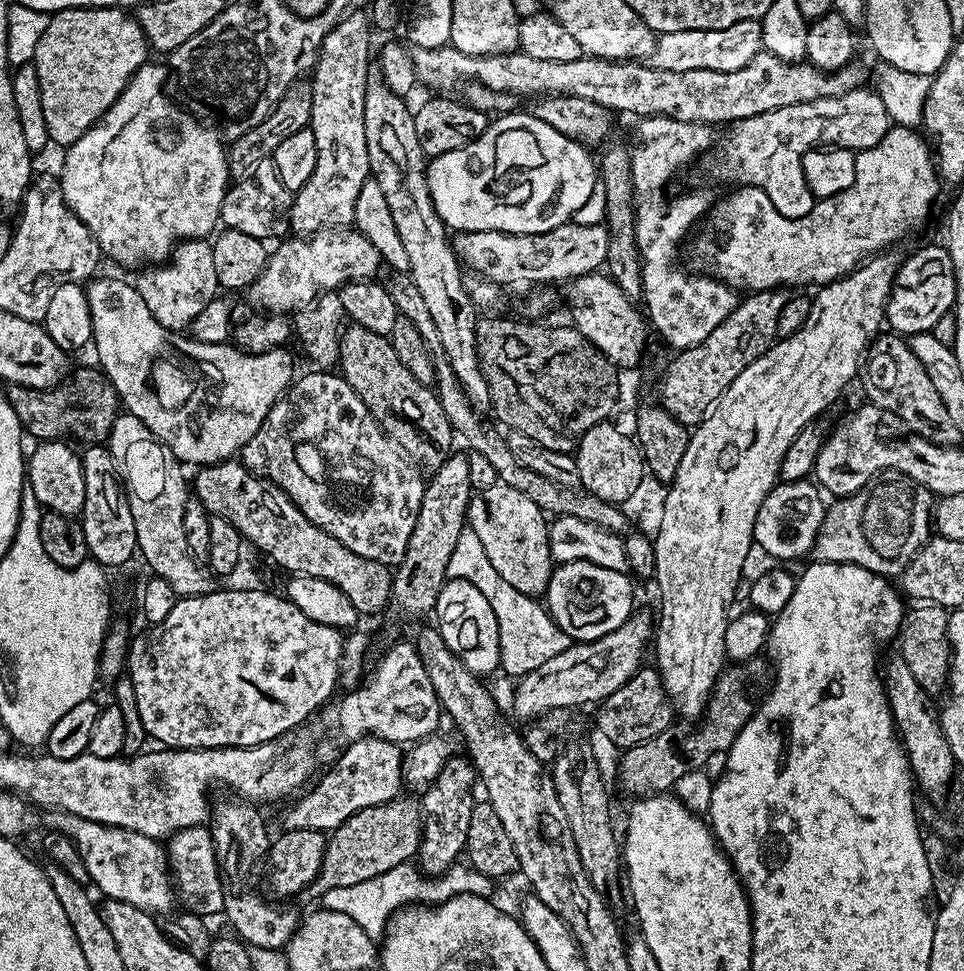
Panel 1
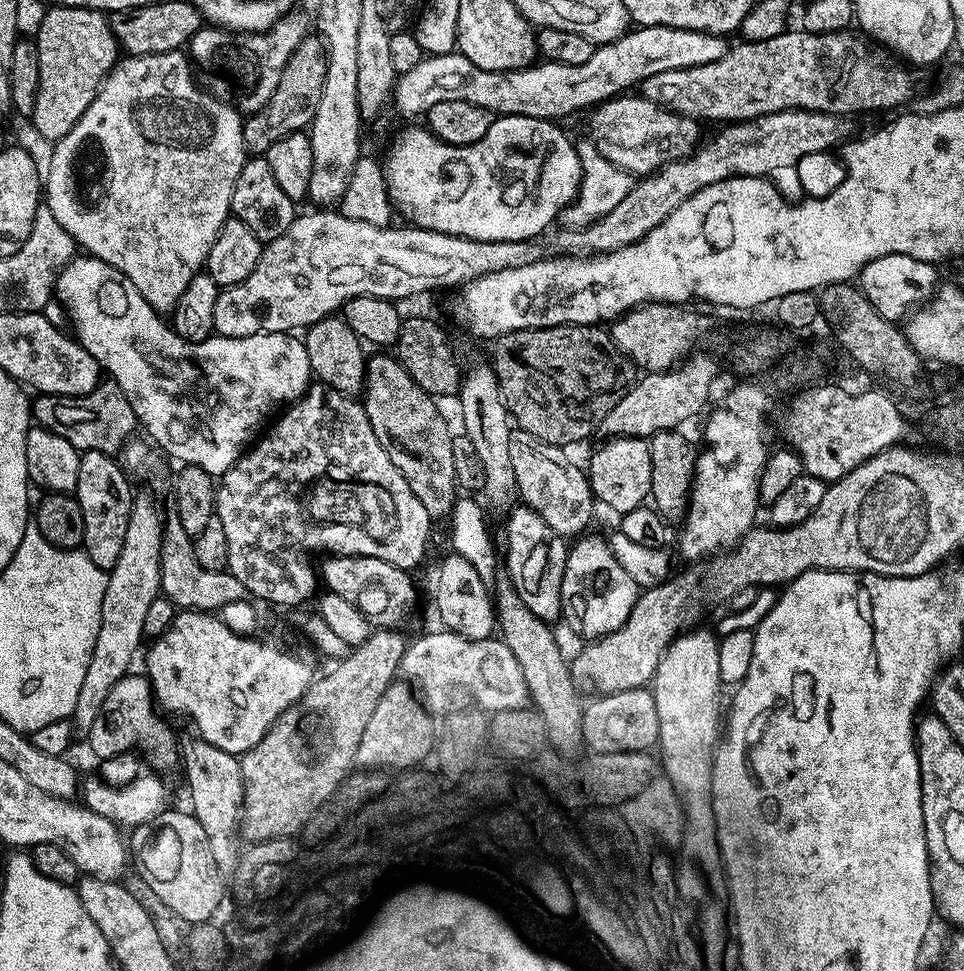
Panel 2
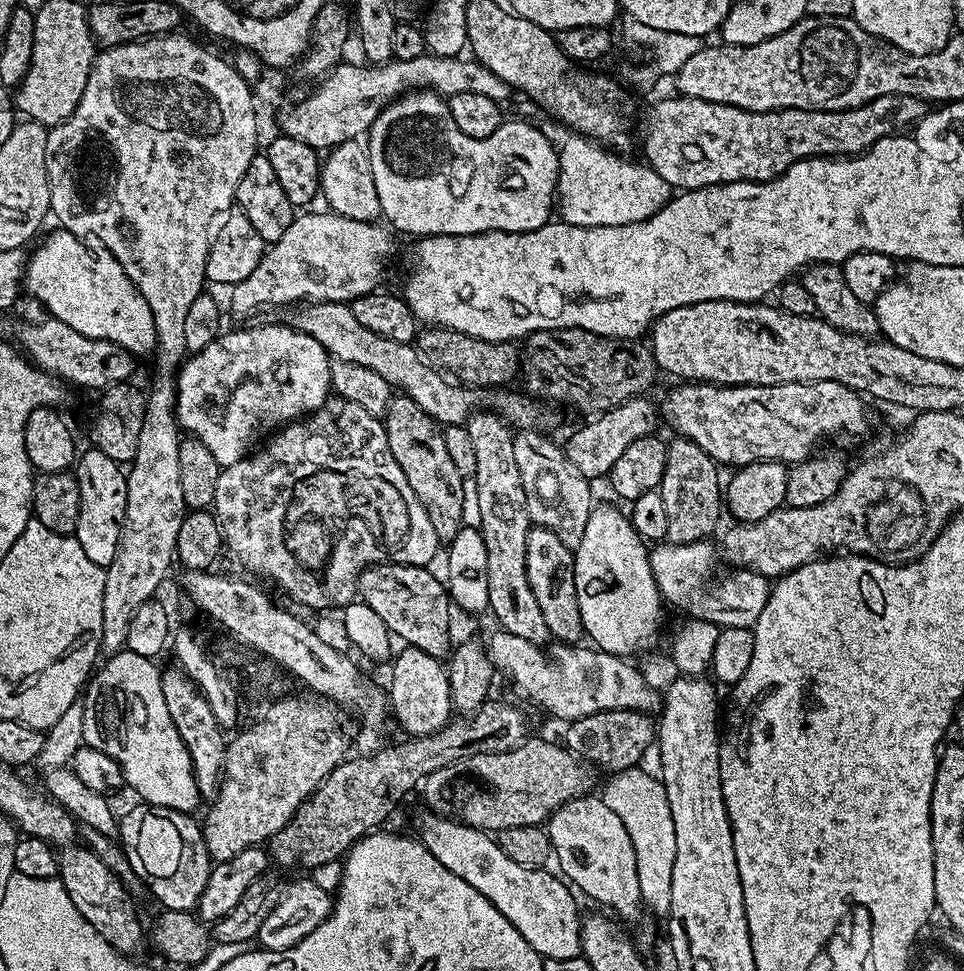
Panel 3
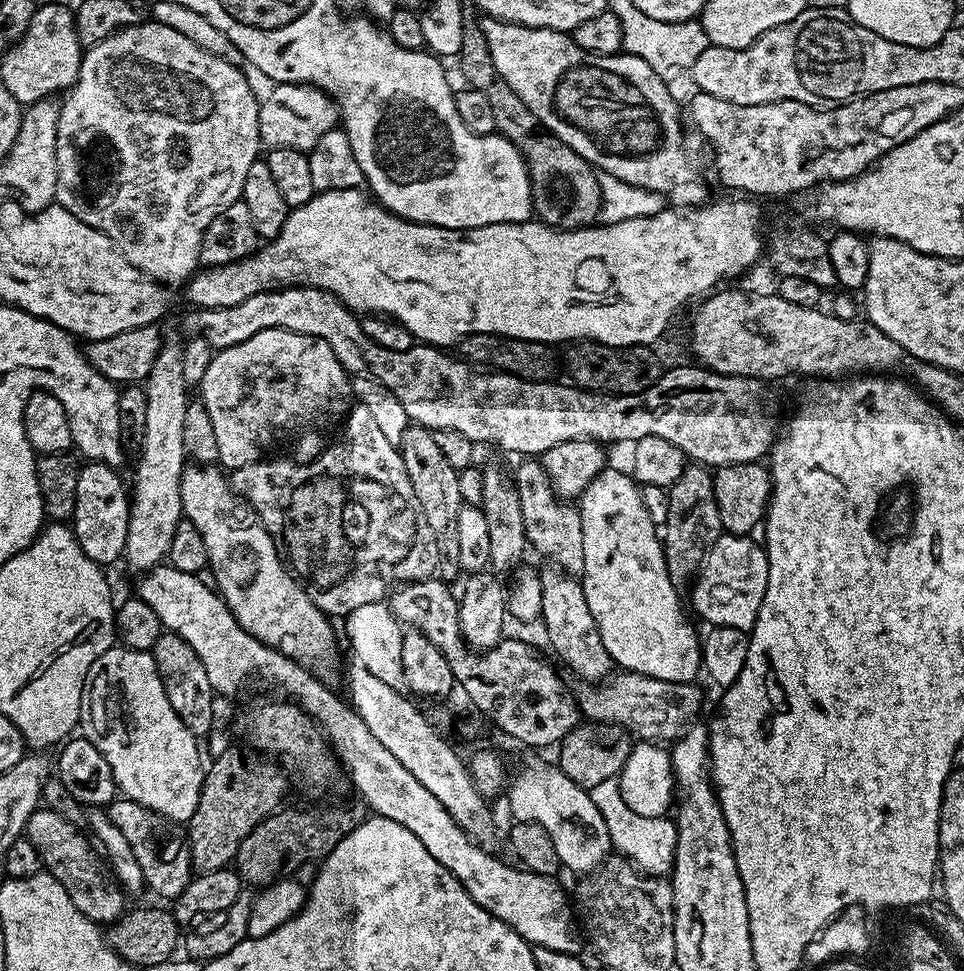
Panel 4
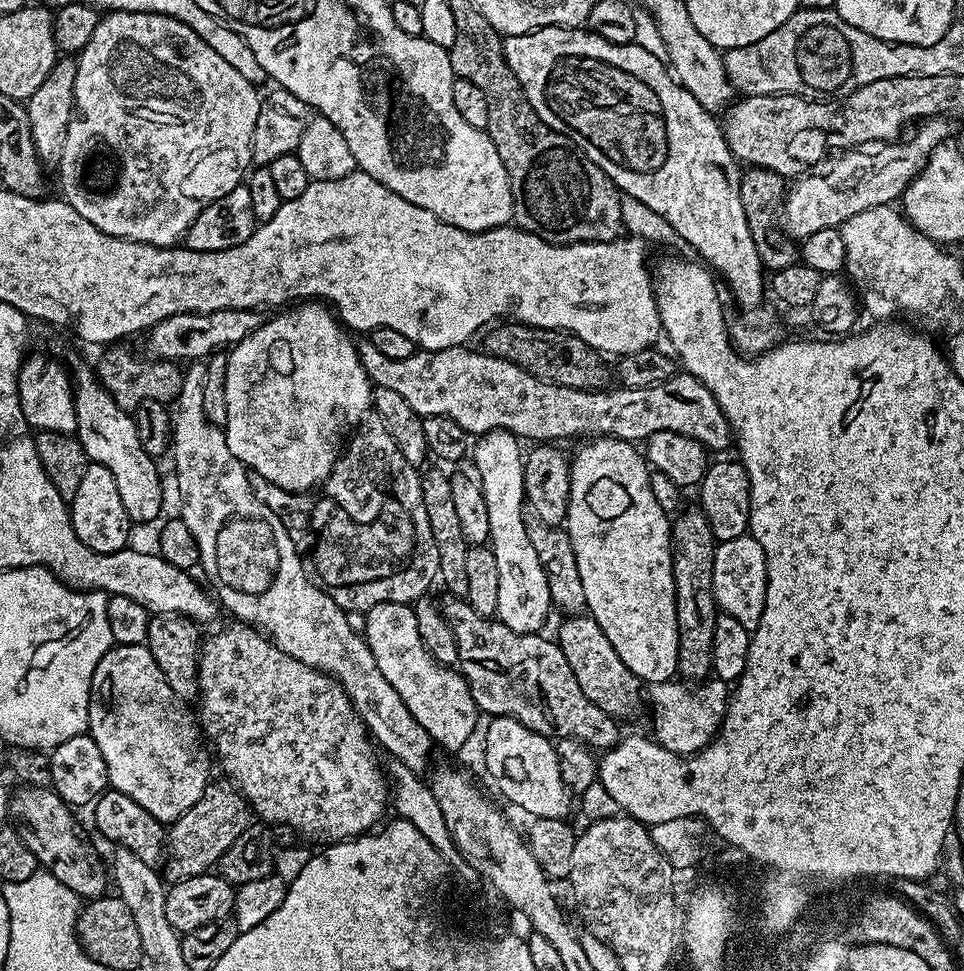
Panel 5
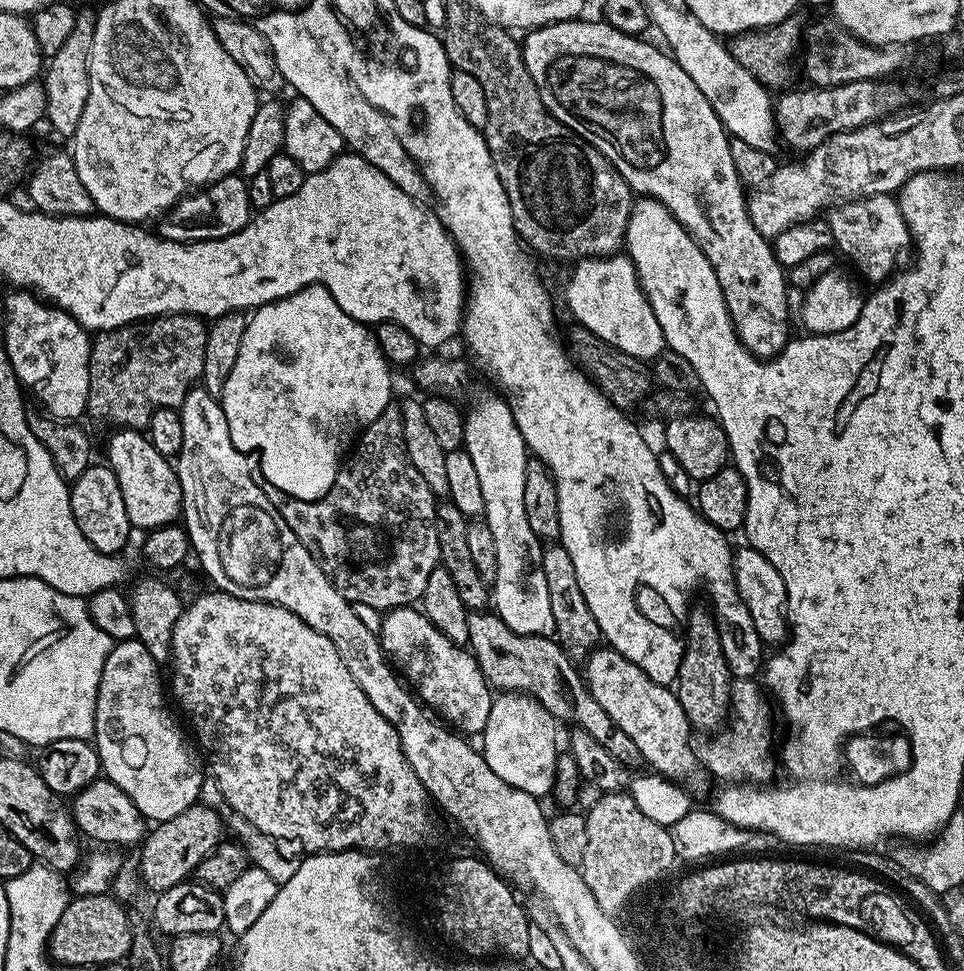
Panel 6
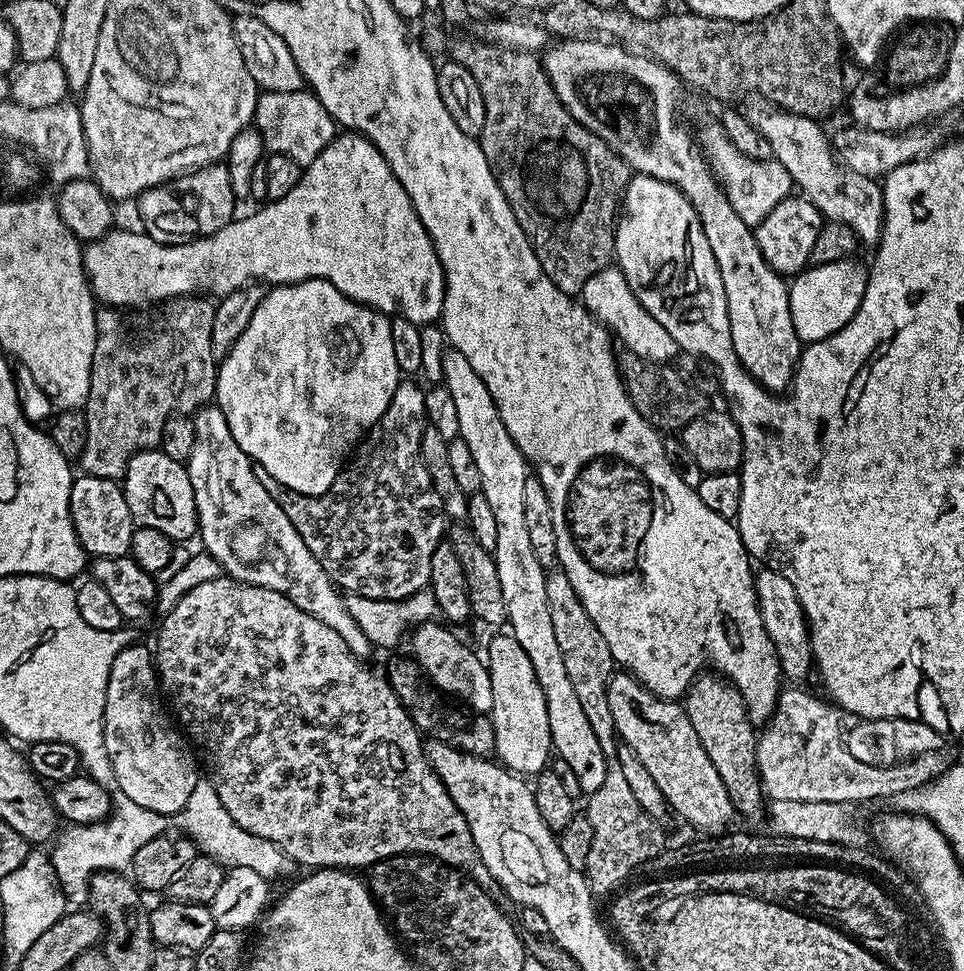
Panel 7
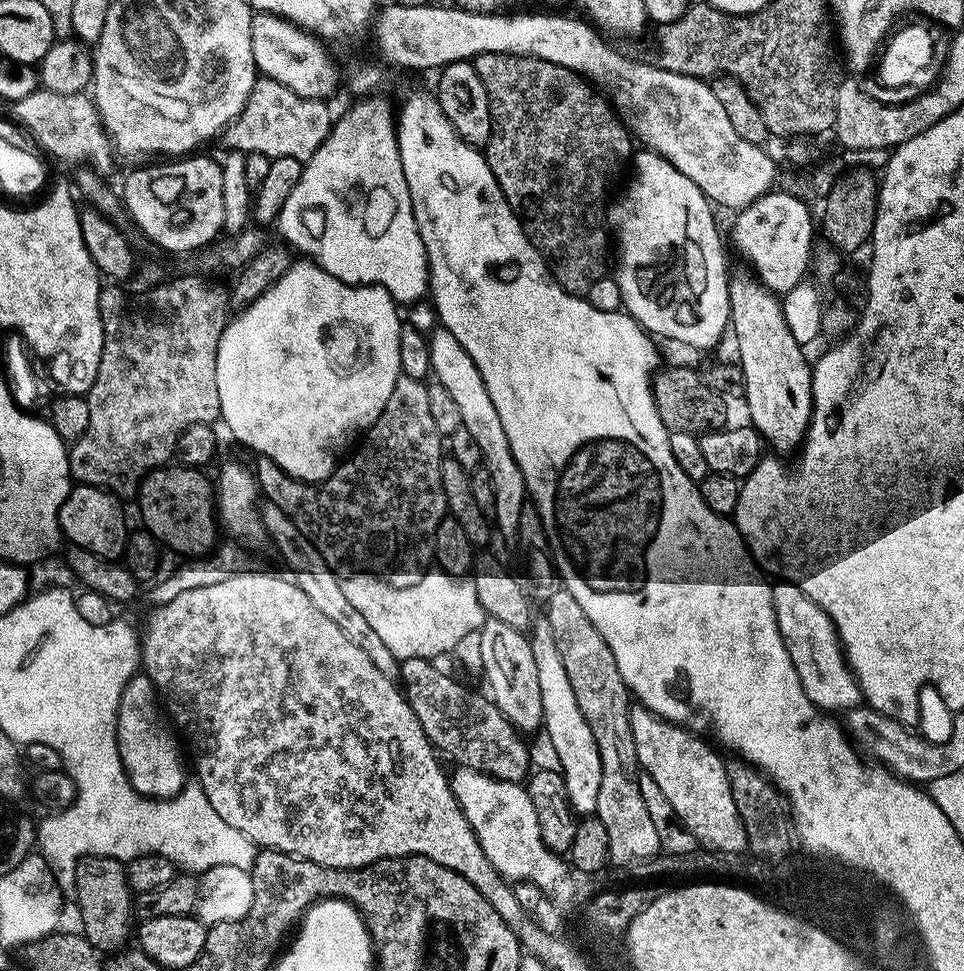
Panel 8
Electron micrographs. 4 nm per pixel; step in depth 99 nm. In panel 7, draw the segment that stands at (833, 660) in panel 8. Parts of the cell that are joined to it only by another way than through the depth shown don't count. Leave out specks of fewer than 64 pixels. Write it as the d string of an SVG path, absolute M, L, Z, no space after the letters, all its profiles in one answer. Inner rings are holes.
M761 567L755 573L756 597L760 603L762 626L766 626L766 634L770 634L770 642L774 642L774 650L780 659L780 671L788 682L804 682L808 675L813 675L812 639L808 636L808 620L804 617L802 602L798 602L798 594L794 594L794 586L782 578L773 568Z

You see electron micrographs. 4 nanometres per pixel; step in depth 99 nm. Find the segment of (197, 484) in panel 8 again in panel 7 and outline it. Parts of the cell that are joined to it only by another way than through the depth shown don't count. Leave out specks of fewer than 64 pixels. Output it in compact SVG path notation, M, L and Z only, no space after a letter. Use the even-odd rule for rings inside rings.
M159 450L139 452L130 458L122 481L126 506L130 506L133 525L162 530L173 542L188 540L197 535L194 486L190 486L190 474L184 464L166 458Z

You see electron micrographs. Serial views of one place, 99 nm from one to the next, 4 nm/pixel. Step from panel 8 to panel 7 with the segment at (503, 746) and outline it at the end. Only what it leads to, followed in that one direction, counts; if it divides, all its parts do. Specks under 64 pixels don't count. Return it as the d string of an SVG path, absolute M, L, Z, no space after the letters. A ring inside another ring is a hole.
M411 655L396 656L388 664L386 671L388 685L402 702L408 717L416 724L425 737L441 740L463 752L475 756L491 757L495 753L494 726L484 714L473 714L463 707L451 708L439 688L428 679L422 666Z

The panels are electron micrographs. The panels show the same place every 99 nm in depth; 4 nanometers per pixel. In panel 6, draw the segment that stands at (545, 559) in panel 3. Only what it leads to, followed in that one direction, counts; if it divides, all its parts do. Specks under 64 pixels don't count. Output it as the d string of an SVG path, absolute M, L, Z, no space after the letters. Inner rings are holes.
M597 646L588 653L582 664L582 675L588 693L618 722L618 727L638 745L644 764L655 775L664 776L688 786L702 775L701 764L692 749L693 733L675 691L667 684L654 682L634 662L610 646Z

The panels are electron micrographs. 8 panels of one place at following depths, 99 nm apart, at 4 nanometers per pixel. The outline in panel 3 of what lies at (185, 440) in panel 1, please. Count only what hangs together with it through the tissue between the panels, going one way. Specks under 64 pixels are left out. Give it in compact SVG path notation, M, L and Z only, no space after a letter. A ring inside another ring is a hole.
M55 231L33 256L27 257L23 282L27 295L29 292L51 319L66 322L86 338L119 344L136 358L143 352L151 353L156 348L156 331L150 306L122 270L118 258L106 247L91 248L91 243L72 232ZM291 326L283 327L284 328L268 328L265 332L260 328L252 328L249 332L228 332L225 336L224 333L217 335L209 348L203 348L202 351L189 355L178 369L178 375L175 377L176 422L191 439L202 442L202 446L206 446L206 450L210 450L210 454L214 454L214 458L218 461L221 468L230 466L234 462L238 462L244 456L249 455L249 453L251 453L273 430L279 429L289 422L299 421L301 418L307 417L313 412L317 412L330 398L332 379L330 378L330 372L328 370L328 365L330 363L328 353L325 352L322 345L318 342L314 342L312 336L308 336L305 332L298 332Z

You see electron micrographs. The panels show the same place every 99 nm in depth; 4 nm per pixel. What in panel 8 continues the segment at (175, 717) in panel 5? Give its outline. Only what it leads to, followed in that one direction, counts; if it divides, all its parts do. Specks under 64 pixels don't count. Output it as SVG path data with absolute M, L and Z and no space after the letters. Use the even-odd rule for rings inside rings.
M142 672L134 674L128 680L117 706L119 710L116 715L116 741L120 761L124 764L124 771L128 773L132 789L141 792L143 796L153 798L177 796L186 783L184 764L180 761L180 748L172 737L173 729L166 723L164 710L152 680Z

